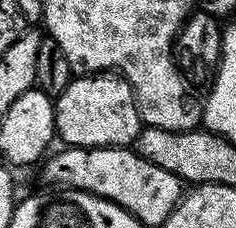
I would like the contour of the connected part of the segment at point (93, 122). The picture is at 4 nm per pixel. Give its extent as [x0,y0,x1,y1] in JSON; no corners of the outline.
[54,72,144,148]

